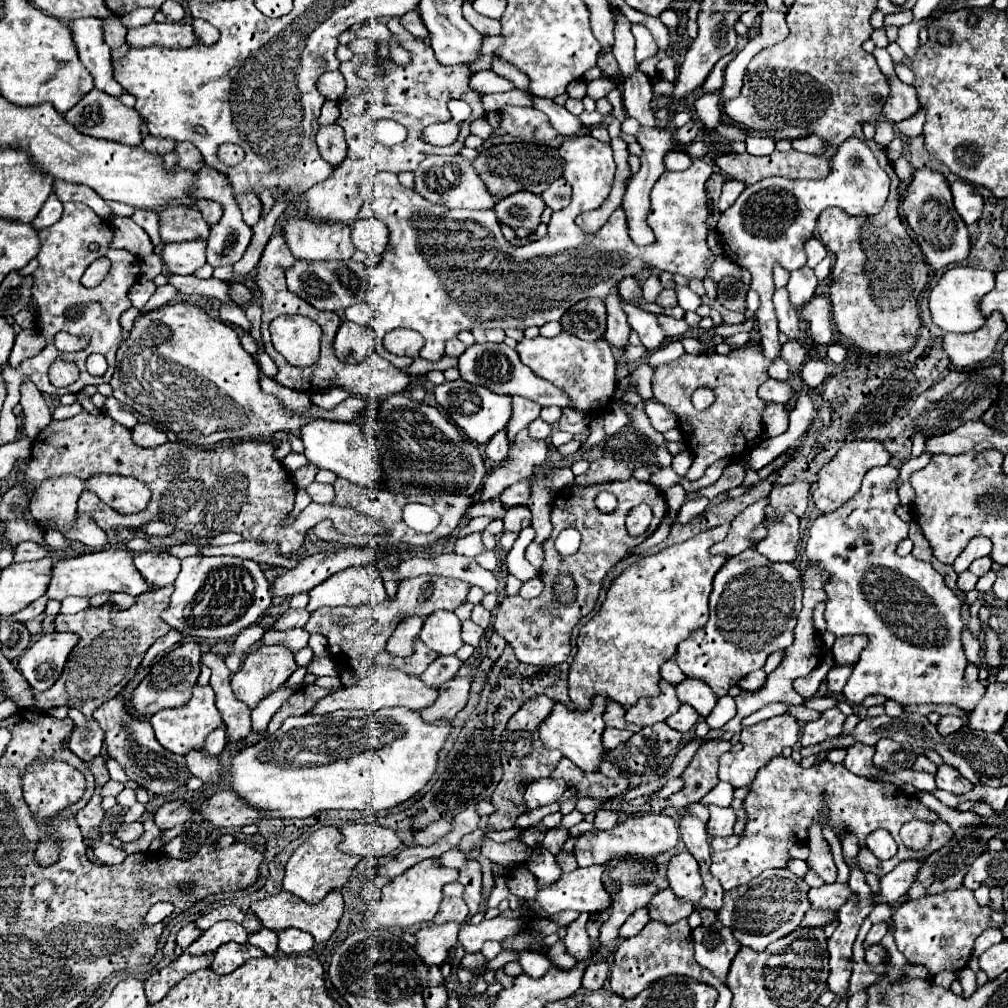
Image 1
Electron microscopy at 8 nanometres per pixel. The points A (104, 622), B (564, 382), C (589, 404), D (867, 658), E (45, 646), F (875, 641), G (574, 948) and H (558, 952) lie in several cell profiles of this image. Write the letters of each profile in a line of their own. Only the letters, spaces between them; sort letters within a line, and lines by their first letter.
A
B C
D F
E
G
H

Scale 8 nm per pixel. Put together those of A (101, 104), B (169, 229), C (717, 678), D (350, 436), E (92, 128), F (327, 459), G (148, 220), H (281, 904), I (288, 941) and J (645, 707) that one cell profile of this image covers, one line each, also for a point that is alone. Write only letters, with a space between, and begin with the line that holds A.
A E
B
C
D F
G
H
I
J

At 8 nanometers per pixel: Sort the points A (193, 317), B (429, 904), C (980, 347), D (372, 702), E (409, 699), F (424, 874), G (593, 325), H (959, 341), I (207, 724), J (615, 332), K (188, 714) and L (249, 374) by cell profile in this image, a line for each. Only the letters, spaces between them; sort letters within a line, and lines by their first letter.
A L
B F
C H
D E
G
I K
J

